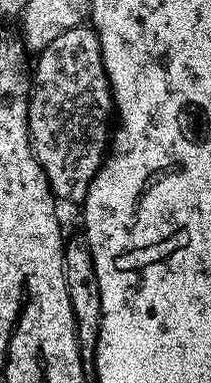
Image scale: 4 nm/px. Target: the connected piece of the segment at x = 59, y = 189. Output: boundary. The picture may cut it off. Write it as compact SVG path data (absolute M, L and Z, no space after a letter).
M82 24L55 36L55 40L51 40L51 44L47 44L47 48L43 48L36 58L31 70L29 144L33 147L37 163L47 176L49 187L53 189L53 197L62 203L81 204L84 203L95 176L101 170L101 165L105 163L111 146L109 125L114 125L115 122L113 89L103 64L101 41L92 25Z

